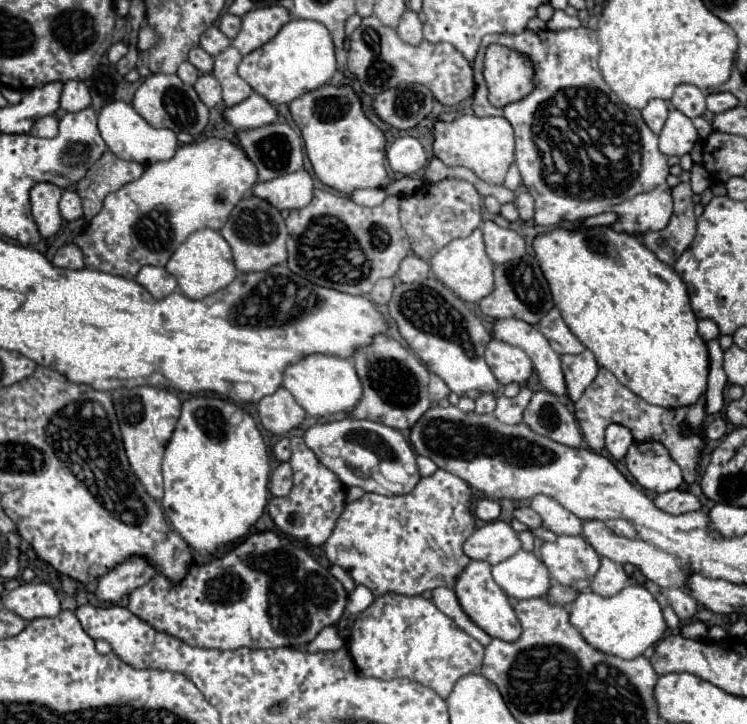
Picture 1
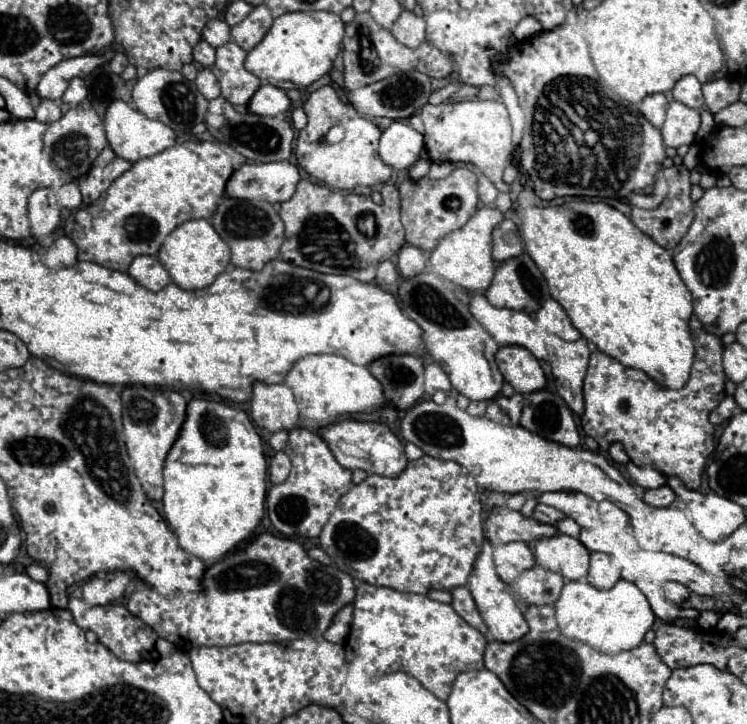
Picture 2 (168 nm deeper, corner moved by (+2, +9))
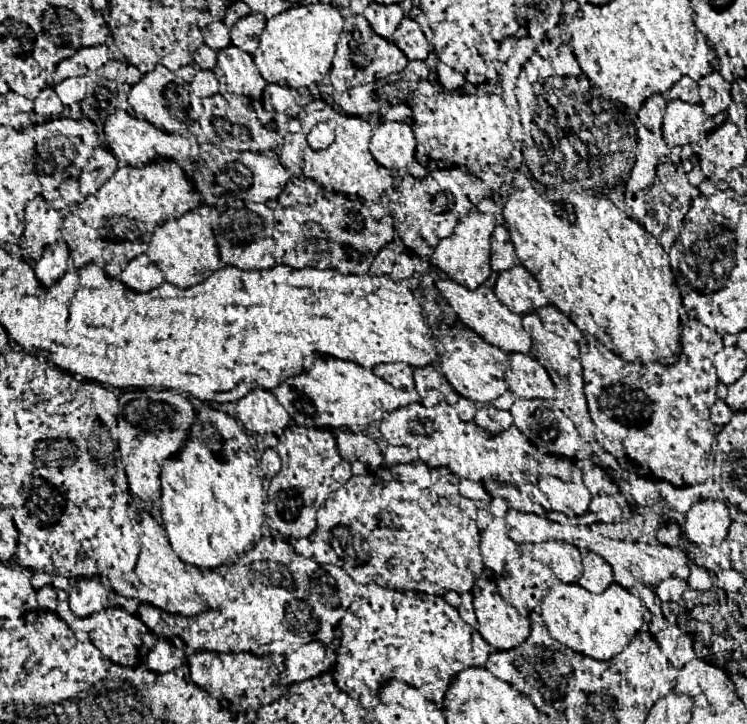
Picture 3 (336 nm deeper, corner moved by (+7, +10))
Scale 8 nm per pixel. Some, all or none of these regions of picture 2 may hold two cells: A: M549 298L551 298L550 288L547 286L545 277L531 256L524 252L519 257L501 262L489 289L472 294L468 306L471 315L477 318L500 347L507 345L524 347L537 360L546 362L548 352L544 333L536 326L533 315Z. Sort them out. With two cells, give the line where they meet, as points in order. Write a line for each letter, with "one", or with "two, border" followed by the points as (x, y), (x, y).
A: two, border (484, 292), (484, 296), (495, 306), (524, 310), (532, 315)

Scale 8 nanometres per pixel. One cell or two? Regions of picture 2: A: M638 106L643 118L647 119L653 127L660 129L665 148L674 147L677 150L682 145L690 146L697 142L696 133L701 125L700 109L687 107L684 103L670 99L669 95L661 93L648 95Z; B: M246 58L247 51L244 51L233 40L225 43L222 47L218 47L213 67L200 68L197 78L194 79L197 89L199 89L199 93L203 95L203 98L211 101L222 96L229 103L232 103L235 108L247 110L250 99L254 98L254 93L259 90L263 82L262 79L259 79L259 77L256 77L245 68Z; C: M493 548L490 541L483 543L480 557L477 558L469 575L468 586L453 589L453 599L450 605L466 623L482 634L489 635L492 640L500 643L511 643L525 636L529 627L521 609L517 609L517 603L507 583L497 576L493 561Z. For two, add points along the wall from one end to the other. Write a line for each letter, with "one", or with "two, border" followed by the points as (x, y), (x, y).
A: two, border (669, 98), (665, 117), (660, 128)
B: two, border (210, 68), (218, 81), (221, 95)
C: two, border (468, 586), (467, 588), (488, 634)

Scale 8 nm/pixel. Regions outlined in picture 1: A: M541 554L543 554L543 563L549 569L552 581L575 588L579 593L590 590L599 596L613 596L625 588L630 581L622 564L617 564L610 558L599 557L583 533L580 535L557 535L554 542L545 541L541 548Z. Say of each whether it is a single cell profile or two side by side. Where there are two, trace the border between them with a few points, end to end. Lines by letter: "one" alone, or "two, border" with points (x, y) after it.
A: two, border (601, 557), (600, 566), (590, 581), (589, 589)

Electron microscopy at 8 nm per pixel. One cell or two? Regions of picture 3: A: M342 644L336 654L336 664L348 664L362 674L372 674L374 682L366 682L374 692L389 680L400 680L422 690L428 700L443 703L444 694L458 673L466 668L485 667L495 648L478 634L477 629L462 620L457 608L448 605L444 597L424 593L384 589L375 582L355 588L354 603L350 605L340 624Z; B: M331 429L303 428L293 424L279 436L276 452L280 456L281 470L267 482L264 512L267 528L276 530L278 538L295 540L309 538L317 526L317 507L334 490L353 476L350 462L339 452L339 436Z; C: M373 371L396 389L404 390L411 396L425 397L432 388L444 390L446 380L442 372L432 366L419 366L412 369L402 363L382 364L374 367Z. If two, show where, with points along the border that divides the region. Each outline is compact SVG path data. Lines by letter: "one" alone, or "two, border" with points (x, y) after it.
A: one
B: one
C: two, border (414, 369), (413, 382), (418, 397)

